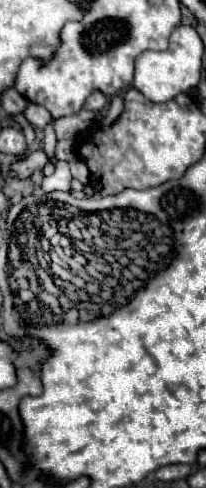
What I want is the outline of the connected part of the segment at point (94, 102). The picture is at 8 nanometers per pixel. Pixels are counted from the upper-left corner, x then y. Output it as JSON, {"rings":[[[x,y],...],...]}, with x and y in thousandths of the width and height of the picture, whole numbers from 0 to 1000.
{"rings":[[[456,184],[456,189],[427,197],[408,221],[417,221],[417,225],[505,225],[505,217],[524,217],[524,209],[534,209],[524,197],[505,197],[485,184]]]}

